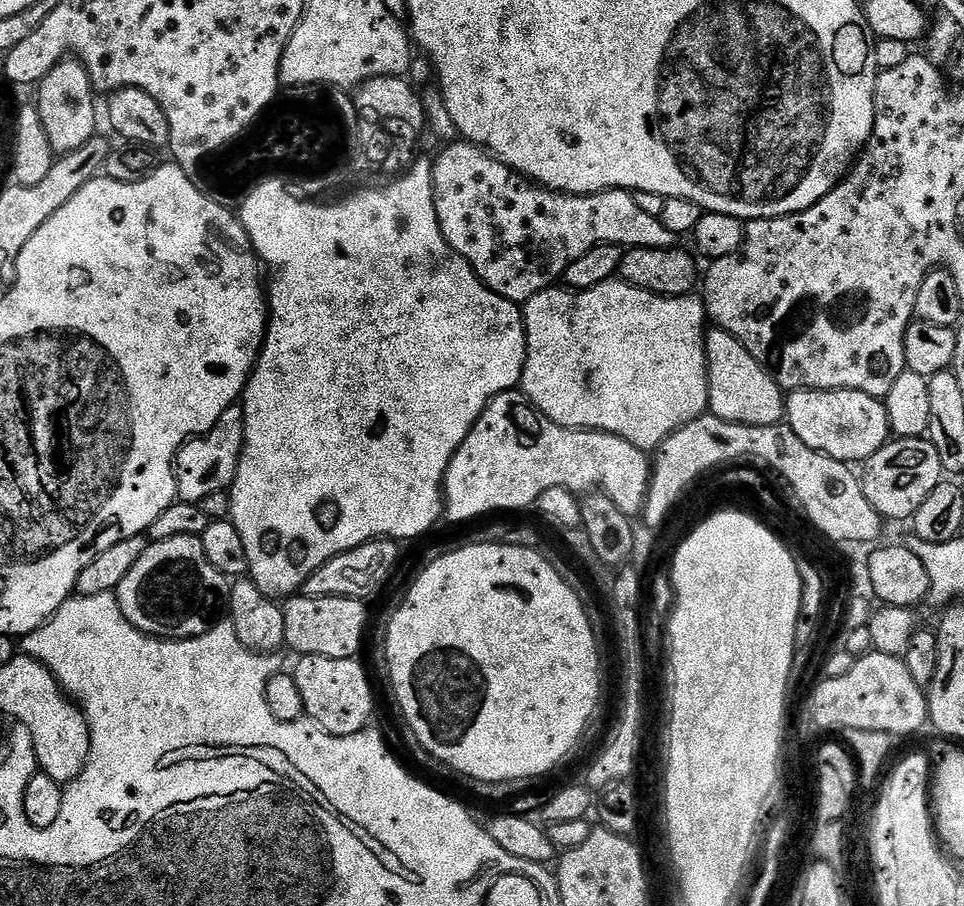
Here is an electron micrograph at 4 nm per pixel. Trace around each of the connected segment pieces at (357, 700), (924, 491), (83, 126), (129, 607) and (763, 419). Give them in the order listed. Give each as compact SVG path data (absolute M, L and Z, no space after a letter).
M302 656L295 661L294 675L302 694L304 715L332 736L358 734L369 727L372 716L372 684L368 672L356 658Z
M927 438L918 440L889 439L863 465L862 483L864 493L874 506L876 513L885 521L911 521L912 515L930 498L930 490L945 479L946 473L942 462L938 462L938 450L934 450L932 441Z
M75 58L60 60L39 81L40 101L38 107L42 124L46 130L46 138L50 138L53 153L63 154L78 150L78 146L86 146L92 137L97 135L96 99L98 93L92 86L92 79L82 61Z
M179 536L152 540L146 554L142 554L130 574L122 578L115 594L117 602L122 606L122 614L126 614L129 622L140 632L147 636L158 636L162 640L189 640L206 634L228 616L228 595L231 589L229 577L210 566L210 558L206 558L206 550L202 550L199 536Z
M715 326L707 329L704 337L708 363L708 406L711 415L750 426L770 426L784 420L785 389L779 388L774 378L726 330Z

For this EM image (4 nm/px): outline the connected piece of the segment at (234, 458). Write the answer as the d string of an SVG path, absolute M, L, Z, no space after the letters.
M239 403L232 404L222 413L222 418L214 422L208 432L184 441L176 453L176 494L180 500L199 504L209 494L228 492L232 487L240 455L244 449L244 409Z

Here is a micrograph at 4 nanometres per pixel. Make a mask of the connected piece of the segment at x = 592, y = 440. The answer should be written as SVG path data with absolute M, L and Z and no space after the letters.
M520 390L495 396L486 410L482 410L478 422L474 422L470 434L466 434L462 446L458 446L444 475L444 516L447 519L464 524L487 512L531 509L537 498L551 488L565 488L577 494L599 490L613 500L622 514L636 518L643 513L650 479L650 456L645 449L626 442L626 438L615 436L612 432L590 432L586 428L558 426L525 400Z

